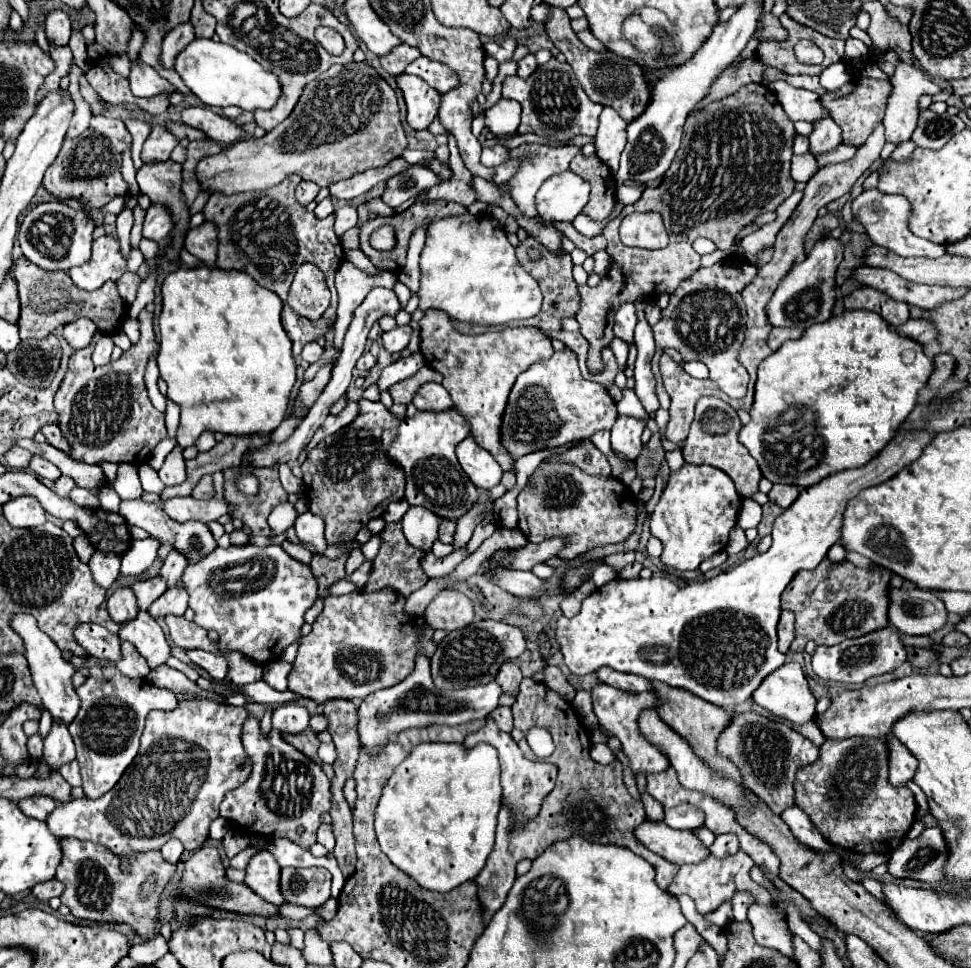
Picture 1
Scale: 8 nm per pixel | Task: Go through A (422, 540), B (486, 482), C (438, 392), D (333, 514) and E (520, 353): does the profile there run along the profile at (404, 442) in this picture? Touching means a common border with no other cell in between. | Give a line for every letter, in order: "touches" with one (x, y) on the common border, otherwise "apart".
A: touches (427, 509)
B: touches (461, 466)
C: touches (435, 410)
D: touches (397, 463)
E: touches (464, 418)

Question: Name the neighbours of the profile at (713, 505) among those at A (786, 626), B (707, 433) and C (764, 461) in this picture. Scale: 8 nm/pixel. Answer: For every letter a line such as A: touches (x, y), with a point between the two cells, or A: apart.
A: apart
B: touches (722, 470)
C: apart

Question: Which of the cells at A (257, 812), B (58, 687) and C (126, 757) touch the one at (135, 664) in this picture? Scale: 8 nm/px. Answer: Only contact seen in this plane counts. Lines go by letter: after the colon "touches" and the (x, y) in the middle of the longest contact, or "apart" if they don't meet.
A: apart
B: apart
C: touches (125, 674)

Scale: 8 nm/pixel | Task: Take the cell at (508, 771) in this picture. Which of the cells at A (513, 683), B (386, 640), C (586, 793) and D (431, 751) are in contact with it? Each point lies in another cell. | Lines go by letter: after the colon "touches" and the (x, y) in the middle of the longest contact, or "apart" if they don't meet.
A: apart
B: apart
C: touches (541, 800)
D: touches (498, 760)

